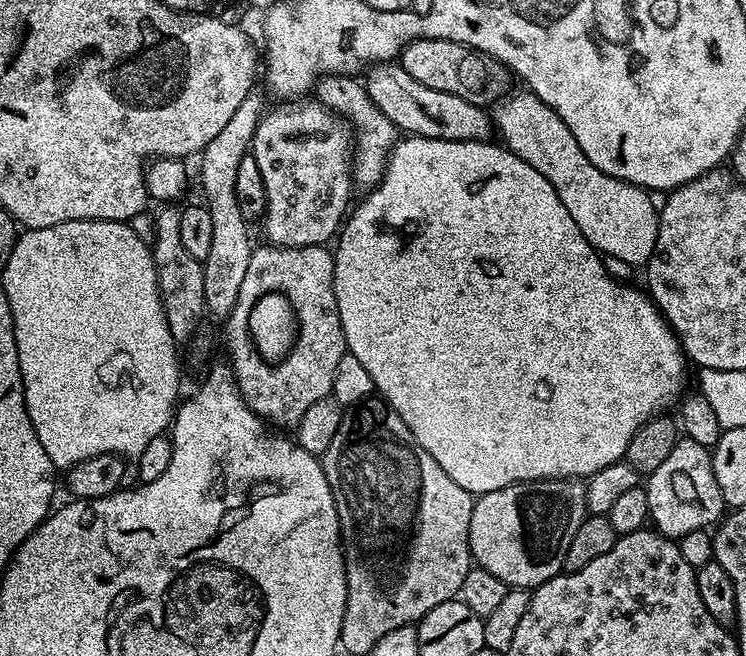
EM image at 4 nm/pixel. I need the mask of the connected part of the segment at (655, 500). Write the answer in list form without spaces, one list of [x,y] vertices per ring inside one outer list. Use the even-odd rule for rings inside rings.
[[[687,438],[677,440],[674,450],[670,450],[662,466],[651,472],[647,480],[648,514],[655,531],[661,536],[679,538],[691,532],[702,532],[711,529],[725,515],[722,490],[718,490],[712,454],[706,445]]]

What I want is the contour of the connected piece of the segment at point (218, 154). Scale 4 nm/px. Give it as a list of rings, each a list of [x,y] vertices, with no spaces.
[[[253,90],[246,94],[246,98],[242,98],[230,122],[222,126],[221,132],[216,137],[210,138],[210,142],[198,156],[200,188],[204,191],[202,200],[210,210],[210,219],[214,222],[210,254],[206,254],[206,258],[202,261],[204,306],[209,317],[226,318],[232,313],[238,302],[238,290],[246,278],[246,269],[250,267],[254,241],[248,237],[249,221],[244,219],[242,210],[238,210],[238,196],[234,190],[234,181],[237,178],[238,162],[242,162],[242,158],[249,155],[256,128],[260,125],[261,116],[266,112],[265,93],[261,92]]]

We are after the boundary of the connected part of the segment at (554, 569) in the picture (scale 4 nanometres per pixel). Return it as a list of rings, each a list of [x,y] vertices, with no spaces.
[[[538,480],[526,484],[511,484],[502,490],[481,492],[475,497],[470,514],[470,550],[475,567],[490,570],[490,574],[502,578],[509,589],[523,588],[534,590],[550,578],[560,575],[564,567],[566,550],[574,539],[578,526],[582,526],[585,516],[589,515],[586,506],[585,481],[575,480]]]

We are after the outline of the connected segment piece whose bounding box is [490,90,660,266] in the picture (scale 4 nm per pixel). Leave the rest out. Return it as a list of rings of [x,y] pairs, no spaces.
[[[509,91],[507,96],[496,101],[490,112],[504,147],[518,154],[522,162],[530,162],[530,166],[554,186],[558,198],[562,198],[562,206],[566,206],[586,242],[590,242],[597,252],[605,257],[613,256],[624,264],[647,265],[658,242],[660,225],[660,214],[650,203],[648,192],[598,170],[598,166],[582,154],[582,146],[578,146],[574,134],[570,134],[570,126],[558,118],[553,108],[546,106],[546,102],[532,92],[516,91]]]

